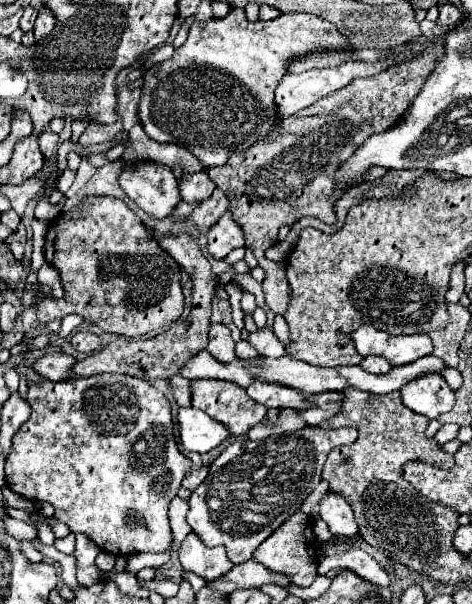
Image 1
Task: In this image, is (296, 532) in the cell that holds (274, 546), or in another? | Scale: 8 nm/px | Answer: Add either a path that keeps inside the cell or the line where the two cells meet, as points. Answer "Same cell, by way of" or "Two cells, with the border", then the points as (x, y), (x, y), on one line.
Same cell, by way of (284, 536)

